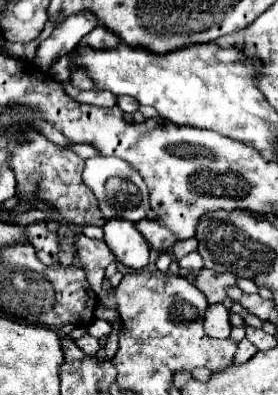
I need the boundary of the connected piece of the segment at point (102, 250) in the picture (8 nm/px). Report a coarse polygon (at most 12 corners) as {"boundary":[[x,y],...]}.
{"boundary":[[76,235],[78,257],[97,297],[112,309],[105,269],[116,263],[108,245]]}

